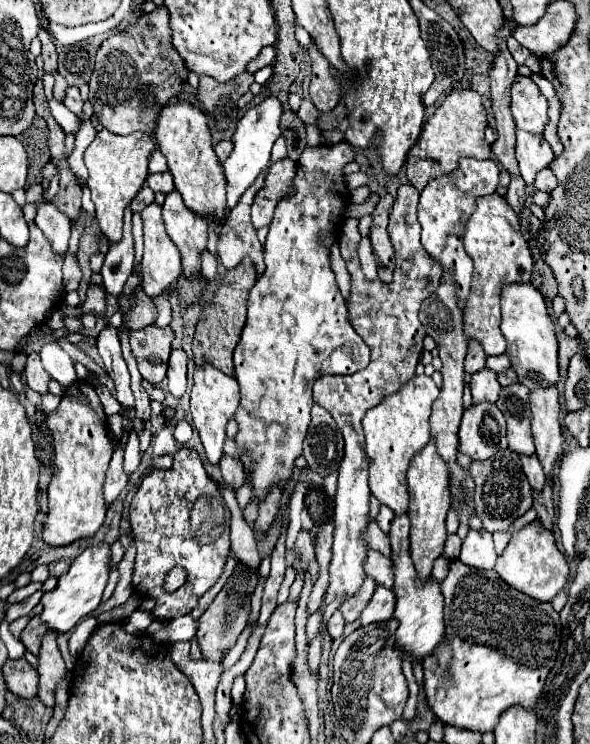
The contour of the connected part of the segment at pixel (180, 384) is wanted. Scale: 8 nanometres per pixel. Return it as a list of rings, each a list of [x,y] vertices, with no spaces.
[[[174,348],[170,354],[166,380],[168,380],[168,392],[172,396],[178,396],[178,398],[186,390],[186,362],[188,362],[186,352],[182,348]]]

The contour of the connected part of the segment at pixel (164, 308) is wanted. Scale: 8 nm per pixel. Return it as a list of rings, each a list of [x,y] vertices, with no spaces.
[[[162,292],[160,296],[156,296],[154,302],[156,302],[156,308],[158,308],[158,320],[156,320],[156,324],[160,324],[162,328],[166,328],[170,324],[170,312],[172,312],[166,292]]]

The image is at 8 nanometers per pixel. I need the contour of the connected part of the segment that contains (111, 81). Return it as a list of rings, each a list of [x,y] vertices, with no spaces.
[[[160,6],[150,14],[142,14],[138,22],[124,32],[102,42],[88,86],[94,112],[106,130],[122,136],[136,130],[154,134],[162,108],[184,96],[188,70],[172,46],[168,22],[168,10]]]

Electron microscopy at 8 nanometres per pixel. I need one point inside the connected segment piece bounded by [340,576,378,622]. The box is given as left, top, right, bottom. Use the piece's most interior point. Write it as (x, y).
(351, 609)

